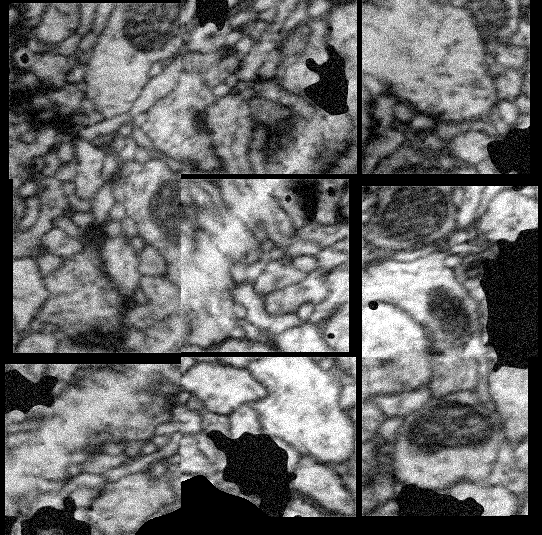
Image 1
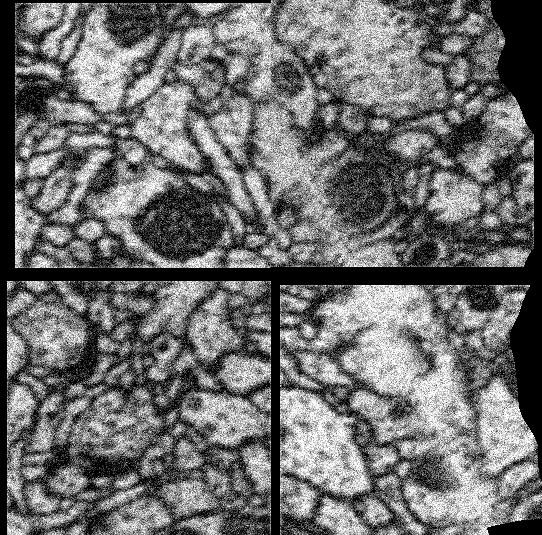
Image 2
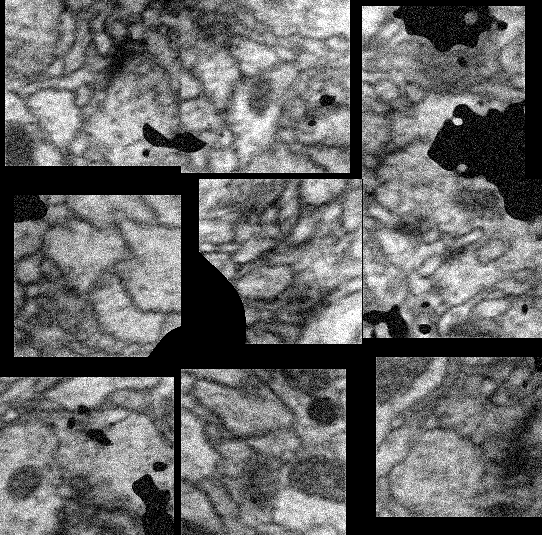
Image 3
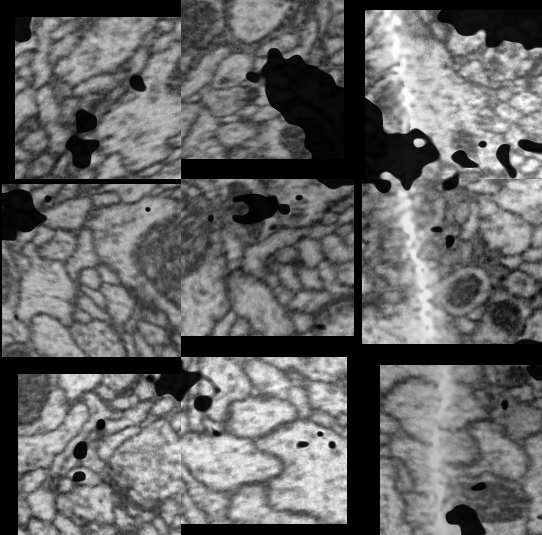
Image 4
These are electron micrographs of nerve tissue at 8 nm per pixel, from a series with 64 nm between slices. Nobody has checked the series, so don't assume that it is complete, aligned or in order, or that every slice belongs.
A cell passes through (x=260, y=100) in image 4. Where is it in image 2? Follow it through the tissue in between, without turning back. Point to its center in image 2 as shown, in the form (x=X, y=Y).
(x=236, y=65)

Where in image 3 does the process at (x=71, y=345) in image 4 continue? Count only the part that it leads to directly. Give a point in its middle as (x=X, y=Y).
(x=58, y=115)

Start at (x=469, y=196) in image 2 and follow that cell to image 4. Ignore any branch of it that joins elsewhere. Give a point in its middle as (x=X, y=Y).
(x=500, y=231)

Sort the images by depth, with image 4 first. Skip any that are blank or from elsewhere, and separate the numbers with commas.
4, 2, 1, 3

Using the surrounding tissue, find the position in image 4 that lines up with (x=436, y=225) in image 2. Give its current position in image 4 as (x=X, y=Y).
(x=486, y=256)

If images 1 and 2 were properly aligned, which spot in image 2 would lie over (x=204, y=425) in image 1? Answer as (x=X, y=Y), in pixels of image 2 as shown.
(x=208, y=461)

